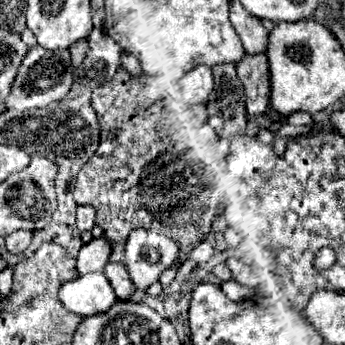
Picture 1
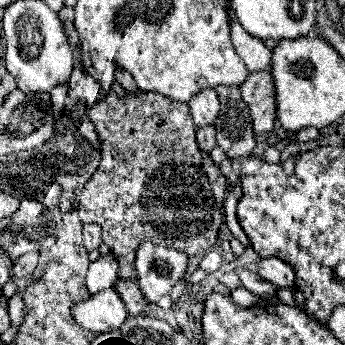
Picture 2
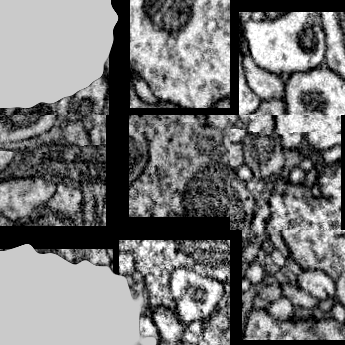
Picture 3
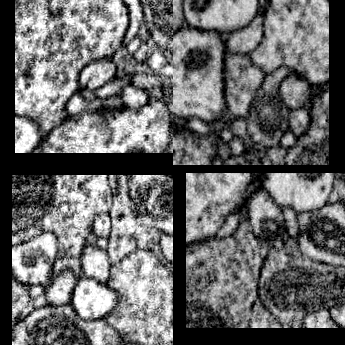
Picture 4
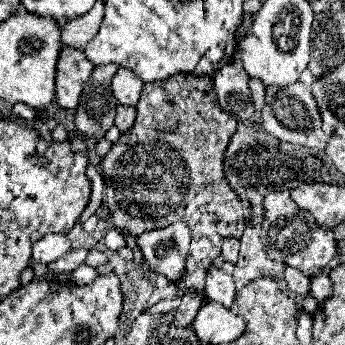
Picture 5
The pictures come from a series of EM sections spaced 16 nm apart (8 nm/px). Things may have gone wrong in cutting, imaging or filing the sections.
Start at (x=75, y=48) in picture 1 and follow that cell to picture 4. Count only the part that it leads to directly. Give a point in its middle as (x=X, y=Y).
(x=289, y=215)

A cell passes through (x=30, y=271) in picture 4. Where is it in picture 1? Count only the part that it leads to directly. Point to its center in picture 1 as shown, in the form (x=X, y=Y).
(x=146, y=254)

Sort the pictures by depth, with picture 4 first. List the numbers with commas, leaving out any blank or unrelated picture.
4, 3, 5, 2, 1

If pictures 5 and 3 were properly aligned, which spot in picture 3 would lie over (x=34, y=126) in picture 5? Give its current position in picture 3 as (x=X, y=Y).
(x=323, y=168)

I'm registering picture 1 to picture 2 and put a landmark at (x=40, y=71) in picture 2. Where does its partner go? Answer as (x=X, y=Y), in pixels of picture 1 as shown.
(x=60, y=29)

